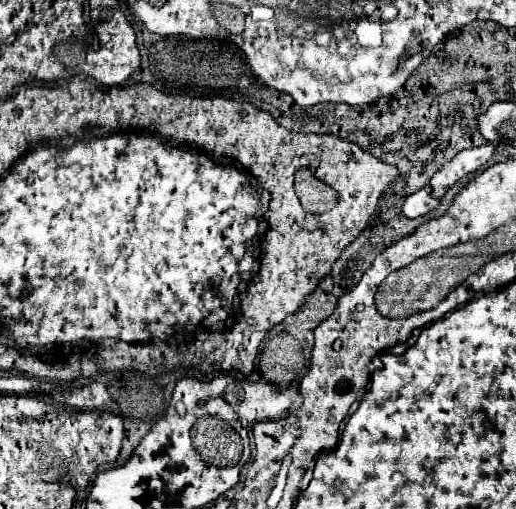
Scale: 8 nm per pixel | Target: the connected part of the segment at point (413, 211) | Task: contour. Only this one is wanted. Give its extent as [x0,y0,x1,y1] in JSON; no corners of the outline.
[403,185,439,219]

